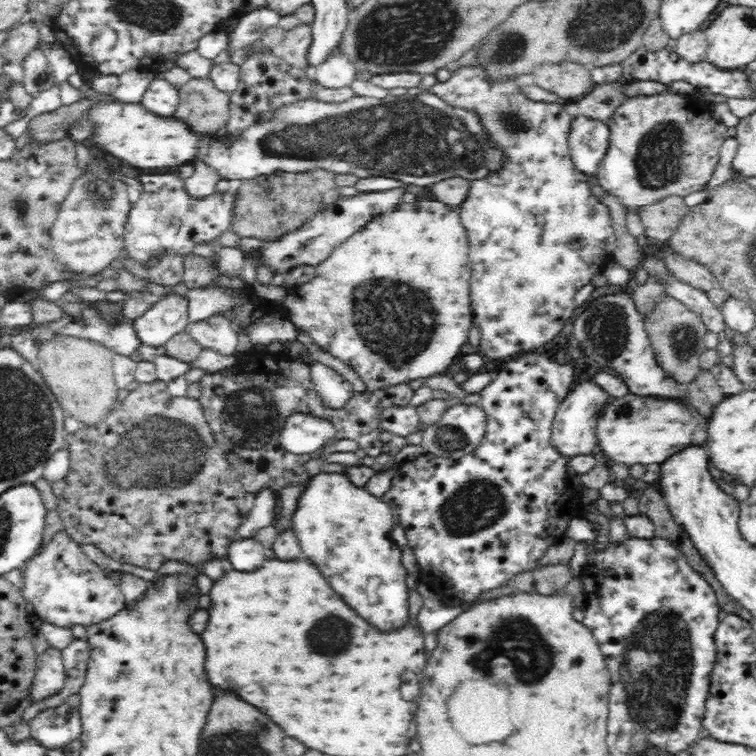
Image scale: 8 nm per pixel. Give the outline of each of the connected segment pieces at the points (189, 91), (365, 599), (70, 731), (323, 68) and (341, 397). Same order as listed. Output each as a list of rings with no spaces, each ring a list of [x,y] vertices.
[[[206,77],[190,79],[178,89],[178,96],[180,102],[174,112],[174,117],[188,126],[189,132],[198,137],[214,136],[221,133],[229,119],[229,93],[216,89],[214,83]]]
[[[321,470],[304,486],[304,492],[296,500],[296,511],[292,512],[292,533],[296,535],[302,554],[318,566],[322,576],[328,580],[334,592],[342,596],[342,600],[356,610],[368,624],[378,628],[380,632],[398,630],[408,622],[408,586],[407,572],[401,561],[401,551],[389,533],[396,520],[390,506],[382,498],[372,495],[363,487],[352,484],[346,473]]]
[[[64,703],[60,707],[40,712],[28,724],[31,738],[40,745],[49,749],[62,749],[80,738],[83,731],[81,721],[79,708]]]
[[[338,49],[331,54],[331,57],[324,64],[309,71],[309,75],[314,82],[325,89],[349,87],[356,79],[356,73],[356,67]]]
[[[317,361],[308,366],[313,389],[322,397],[327,407],[342,408],[355,395],[352,384],[330,366]]]

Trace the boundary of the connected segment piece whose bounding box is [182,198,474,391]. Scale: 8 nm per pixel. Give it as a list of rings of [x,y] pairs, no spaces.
[[[418,198],[414,203],[402,202],[404,206],[399,206],[396,212],[384,213],[380,216],[376,216],[371,222],[368,222],[367,226],[364,226],[363,230],[356,232],[351,238],[348,238],[343,244],[340,244],[323,262],[320,262],[315,269],[316,274],[312,277],[312,280],[308,282],[295,286],[284,298],[284,302],[280,304],[275,303],[265,303],[260,298],[257,298],[253,288],[247,287],[242,280],[242,275],[238,276],[226,276],[219,270],[220,267],[220,255],[210,256],[194,256],[186,255],[184,262],[184,272],[182,274],[182,282],[186,284],[188,289],[192,290],[210,290],[218,289],[228,293],[233,300],[238,301],[240,305],[242,303],[254,303],[257,302],[257,310],[261,312],[261,316],[270,315],[272,312],[278,312],[278,314],[283,313],[286,319],[294,325],[294,329],[298,335],[304,333],[304,336],[308,336],[310,340],[309,350],[315,352],[314,348],[322,348],[324,352],[332,354],[334,358],[338,358],[348,364],[358,376],[360,380],[366,384],[368,391],[384,390],[391,386],[399,385],[408,380],[418,380],[418,378],[435,377],[436,375],[443,375],[455,368],[455,362],[458,361],[458,352],[460,348],[464,346],[467,342],[468,331],[473,324],[473,310],[470,308],[472,300],[470,284],[466,278],[468,276],[468,254],[469,254],[469,243],[467,235],[465,234],[465,229],[461,226],[460,217],[455,208],[447,205],[446,203],[440,202],[439,200],[422,200]]]

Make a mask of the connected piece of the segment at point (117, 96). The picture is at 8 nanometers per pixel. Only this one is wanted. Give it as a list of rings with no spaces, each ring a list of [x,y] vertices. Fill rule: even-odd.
[[[128,70],[119,76],[119,84],[111,95],[116,101],[140,103],[142,95],[154,78],[160,74],[154,70]]]

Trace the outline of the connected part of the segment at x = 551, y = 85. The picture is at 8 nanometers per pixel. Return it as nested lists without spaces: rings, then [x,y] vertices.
[[[576,62],[544,64],[536,68],[533,82],[566,100],[588,94],[596,85],[591,77],[591,68]]]

